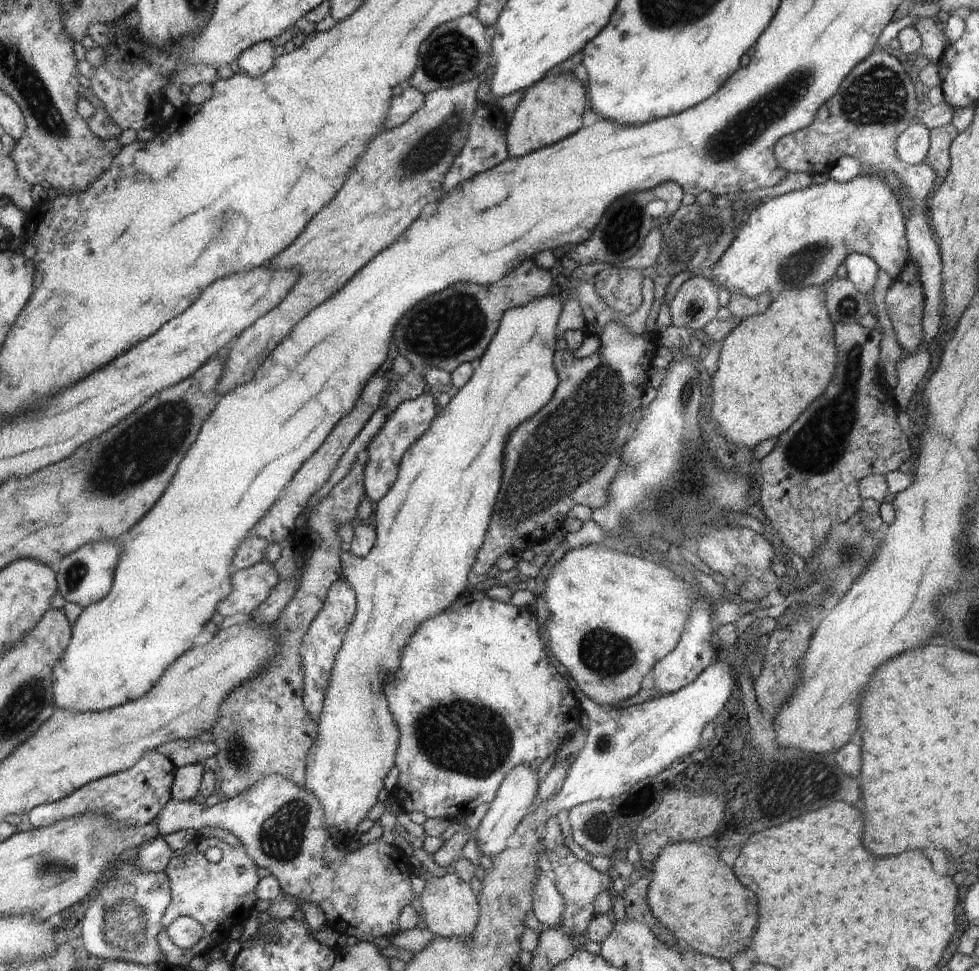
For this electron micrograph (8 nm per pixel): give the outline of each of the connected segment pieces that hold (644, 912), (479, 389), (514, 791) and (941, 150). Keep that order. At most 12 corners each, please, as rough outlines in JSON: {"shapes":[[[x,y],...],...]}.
{"shapes":[[[641,871],[621,893],[627,918],[647,926],[662,944],[673,934],[650,910],[650,881]],[[564,299],[504,312],[339,554],[356,612],[306,790],[351,842],[395,766],[400,650],[467,590]],[[506,774],[478,826],[480,856],[494,858],[531,811],[540,776]],[[952,124],[931,130],[922,164],[946,178],[950,146],[959,130]]]}

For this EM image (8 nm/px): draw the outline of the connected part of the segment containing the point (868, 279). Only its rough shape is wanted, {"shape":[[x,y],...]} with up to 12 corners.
{"shape":[[866,254],[844,260],[847,278],[873,301],[878,265]]}

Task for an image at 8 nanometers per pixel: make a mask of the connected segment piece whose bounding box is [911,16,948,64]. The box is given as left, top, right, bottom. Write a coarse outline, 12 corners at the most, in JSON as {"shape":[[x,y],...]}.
{"shape":[[930,16],[911,26],[922,40],[919,54],[938,64],[948,46],[943,27]]}

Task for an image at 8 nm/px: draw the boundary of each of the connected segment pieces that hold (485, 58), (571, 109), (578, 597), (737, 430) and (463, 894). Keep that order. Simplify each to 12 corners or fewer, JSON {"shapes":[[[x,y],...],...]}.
{"shapes":[[[473,15],[420,46],[406,86],[425,95],[487,73],[496,26]],[[552,68],[526,88],[508,122],[509,156],[584,127],[586,90]],[[566,551],[544,644],[598,706],[676,648],[692,590],[651,557]],[[826,286],[776,294],[721,342],[714,426],[752,450],[836,368]],[[451,870],[420,895],[427,929],[470,940],[480,906]]]}

